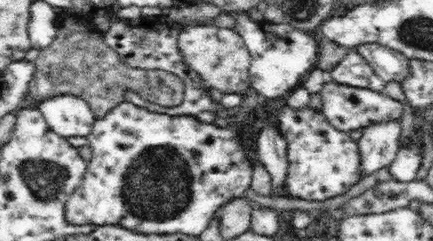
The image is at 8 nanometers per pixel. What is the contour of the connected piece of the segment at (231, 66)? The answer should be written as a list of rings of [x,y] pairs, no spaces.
[[[217,24],[185,26],[179,32],[177,49],[182,64],[197,74],[207,87],[217,89],[223,95],[241,94],[250,87],[248,77],[252,57],[241,34],[234,28],[221,27]]]

